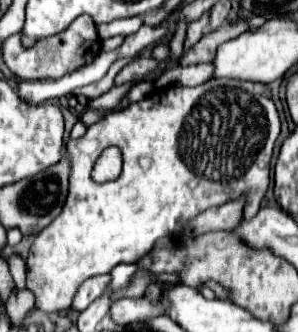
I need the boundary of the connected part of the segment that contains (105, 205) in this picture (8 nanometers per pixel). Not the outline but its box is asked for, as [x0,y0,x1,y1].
[26,79,280,313]

